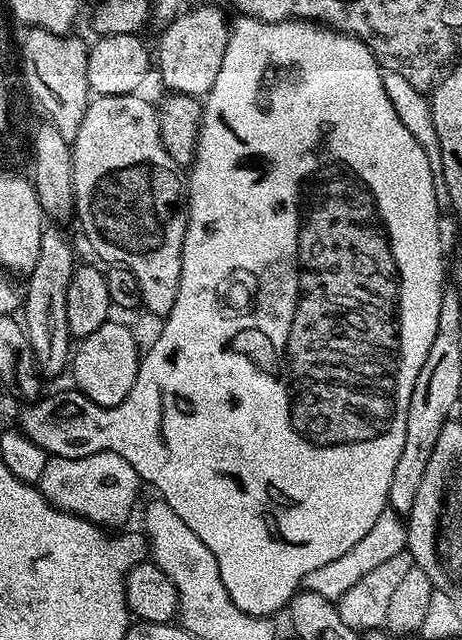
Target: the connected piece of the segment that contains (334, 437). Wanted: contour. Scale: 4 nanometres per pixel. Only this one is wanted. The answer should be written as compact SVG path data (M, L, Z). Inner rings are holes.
M253 18L239 19L239 24L233 25L230 41L224 54L224 62L220 66L220 74L216 74L216 82L212 90L204 97L202 106L202 125L198 131L198 145L194 151L194 162L188 168L188 195L186 197L186 233L184 234L184 246L182 247L182 269L180 270L180 290L176 294L176 306L161 321L162 333L154 340L150 349L145 349L141 357L136 382L132 382L132 390L124 402L120 402L115 408L99 408L93 404L88 397L80 391L58 392L55 396L49 394L27 403L22 412L22 424L20 431L29 440L36 442L51 457L60 458L84 458L88 454L100 454L101 452L115 452L136 470L139 481L151 484L157 495L165 500L180 519L192 530L192 534L200 538L208 550L216 558L216 566L220 566L220 582L224 582L224 590L228 590L228 598L253 616L273 617L273 612L278 612L289 605L294 593L299 591L300 585L306 575L312 570L319 570L328 562L340 558L342 554L352 549L356 542L364 538L376 522L382 511L388 508L388 490L392 482L392 473L396 470L396 462L400 458L400 450L404 450L404 422L408 422L408 398L412 398L412 386L416 386L416 374L420 374L420 366L424 366L424 358L428 358L428 346L432 346L432 338L436 338L436 322L440 319L440 298L444 291L442 284L442 240L438 237L438 216L440 210L436 206L436 186L432 178L432 166L428 166L428 154L412 138L408 126L400 122L400 114L396 114L396 106L386 93L386 81L383 69L379 68L378 61L370 53L370 48L362 40L355 36L348 36L344 32L337 31L329 26L323 26L318 22L309 20L281 20L275 24L269 24L263 20ZM158 404L158 416L162 419L162 436L150 436L150 408Z

